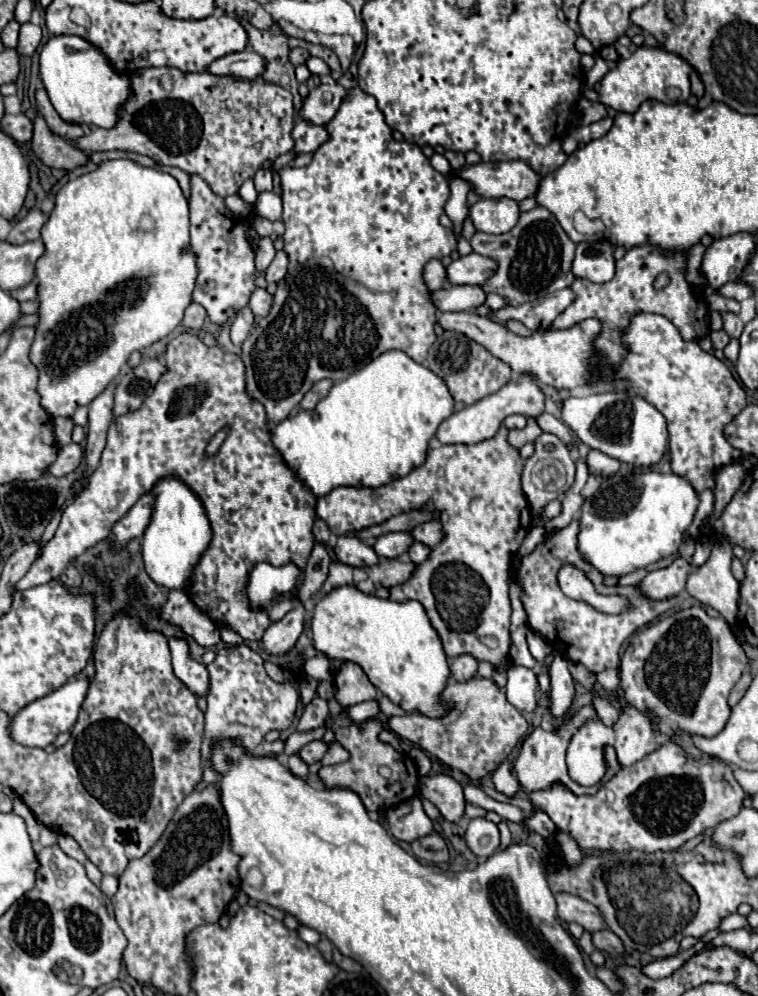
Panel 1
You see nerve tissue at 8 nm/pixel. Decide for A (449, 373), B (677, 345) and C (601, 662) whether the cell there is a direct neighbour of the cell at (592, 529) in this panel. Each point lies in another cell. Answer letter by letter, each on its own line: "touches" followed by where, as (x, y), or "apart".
A: apart
B: touches (687, 480)
C: touches (581, 552)

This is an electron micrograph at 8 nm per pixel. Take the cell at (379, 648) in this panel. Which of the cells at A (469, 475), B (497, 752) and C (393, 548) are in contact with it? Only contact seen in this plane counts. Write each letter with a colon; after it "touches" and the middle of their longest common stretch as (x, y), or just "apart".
A: touches (427, 618)
B: touches (439, 702)
C: apart

